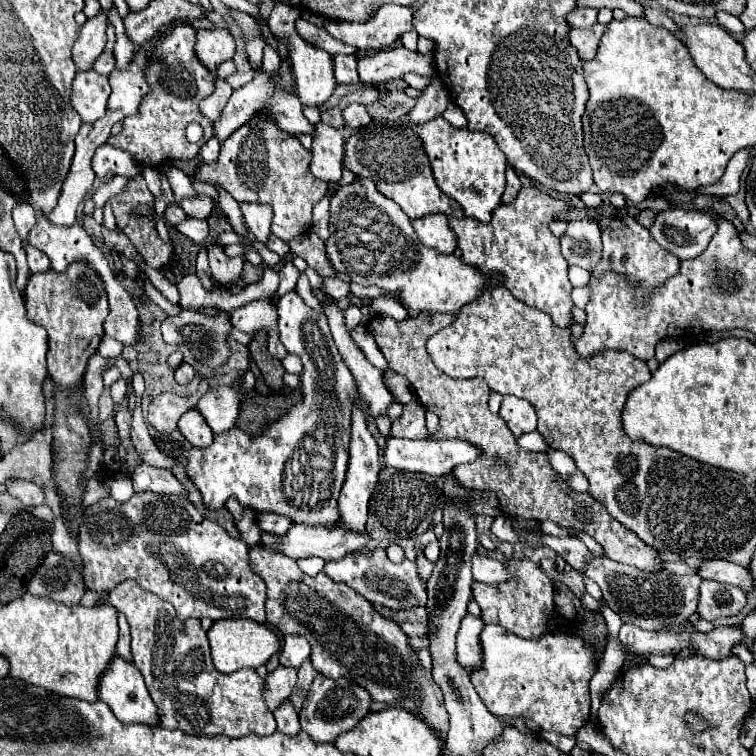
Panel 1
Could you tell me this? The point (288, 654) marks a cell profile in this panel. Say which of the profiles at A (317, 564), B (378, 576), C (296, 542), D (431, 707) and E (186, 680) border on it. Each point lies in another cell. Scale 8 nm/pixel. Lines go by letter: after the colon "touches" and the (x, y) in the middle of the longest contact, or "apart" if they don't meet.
A: apart
B: apart
C: apart
D: touches (306, 640)
E: apart

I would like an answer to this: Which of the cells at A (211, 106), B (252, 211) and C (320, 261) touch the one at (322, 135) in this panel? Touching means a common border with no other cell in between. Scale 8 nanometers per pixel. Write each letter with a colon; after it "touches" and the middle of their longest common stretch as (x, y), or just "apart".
A: apart
B: apart
C: apart

